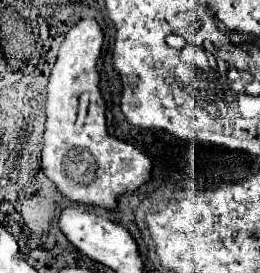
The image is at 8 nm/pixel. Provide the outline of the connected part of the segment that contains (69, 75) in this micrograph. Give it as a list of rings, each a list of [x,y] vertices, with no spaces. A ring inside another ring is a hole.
[[[93,18],[79,20],[79,24],[67,32],[47,86],[47,124],[41,160],[45,176],[65,198],[85,206],[115,210],[123,194],[135,192],[153,178],[153,162],[133,144],[117,140],[107,132],[105,100],[97,72],[101,46],[103,32]],[[82,94],[89,96],[89,106],[84,110],[79,109]]]

